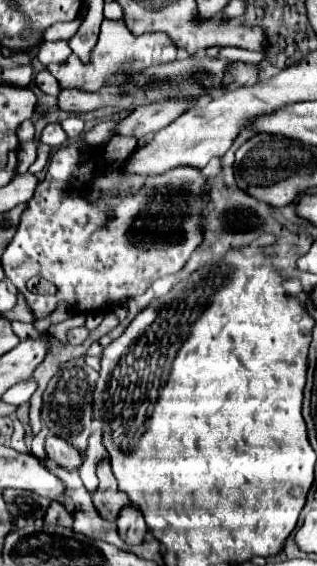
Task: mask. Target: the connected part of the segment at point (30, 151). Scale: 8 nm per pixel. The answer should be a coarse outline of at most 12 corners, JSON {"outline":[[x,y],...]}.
{"outline":[[38,141],[24,143],[18,151],[18,171],[26,173],[36,161]]}

